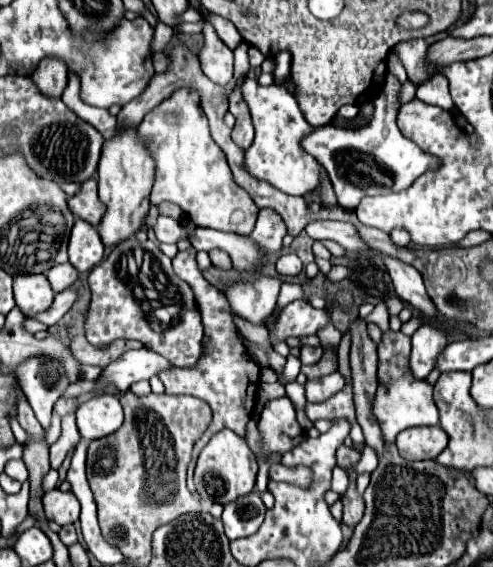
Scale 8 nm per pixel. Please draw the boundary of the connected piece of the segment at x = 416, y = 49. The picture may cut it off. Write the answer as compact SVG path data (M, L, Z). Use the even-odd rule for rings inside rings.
M447 31L440 32L427 38L409 39L409 41L401 41L393 47L391 53L395 53L399 57L399 61L405 67L408 79L414 84L420 85L427 79L425 77L425 51L428 51L429 45L434 40L442 40L448 35Z

